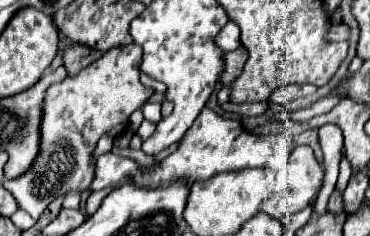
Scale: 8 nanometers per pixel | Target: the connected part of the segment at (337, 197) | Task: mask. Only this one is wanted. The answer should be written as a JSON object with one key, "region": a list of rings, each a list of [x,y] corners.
{"region":[[[334,190],[334,192],[330,194],[330,200],[328,200],[328,206],[326,206],[326,212],[332,212],[332,214],[342,214],[342,212],[344,212],[342,192]]]}

